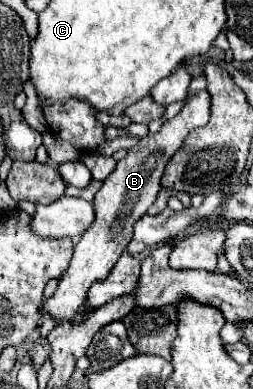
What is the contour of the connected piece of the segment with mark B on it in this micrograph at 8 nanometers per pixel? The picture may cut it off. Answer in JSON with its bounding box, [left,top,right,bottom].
[43,90,211,324]

